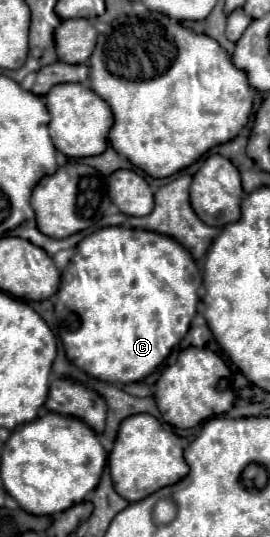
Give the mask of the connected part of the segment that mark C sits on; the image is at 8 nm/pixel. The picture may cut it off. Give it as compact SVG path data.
M103 227L87 235L61 273L61 287L55 303L59 337L67 359L99 381L123 385L143 381L166 362L171 349L185 337L189 323L197 313L199 287L201 273L197 271L193 257L167 235L131 227Z

